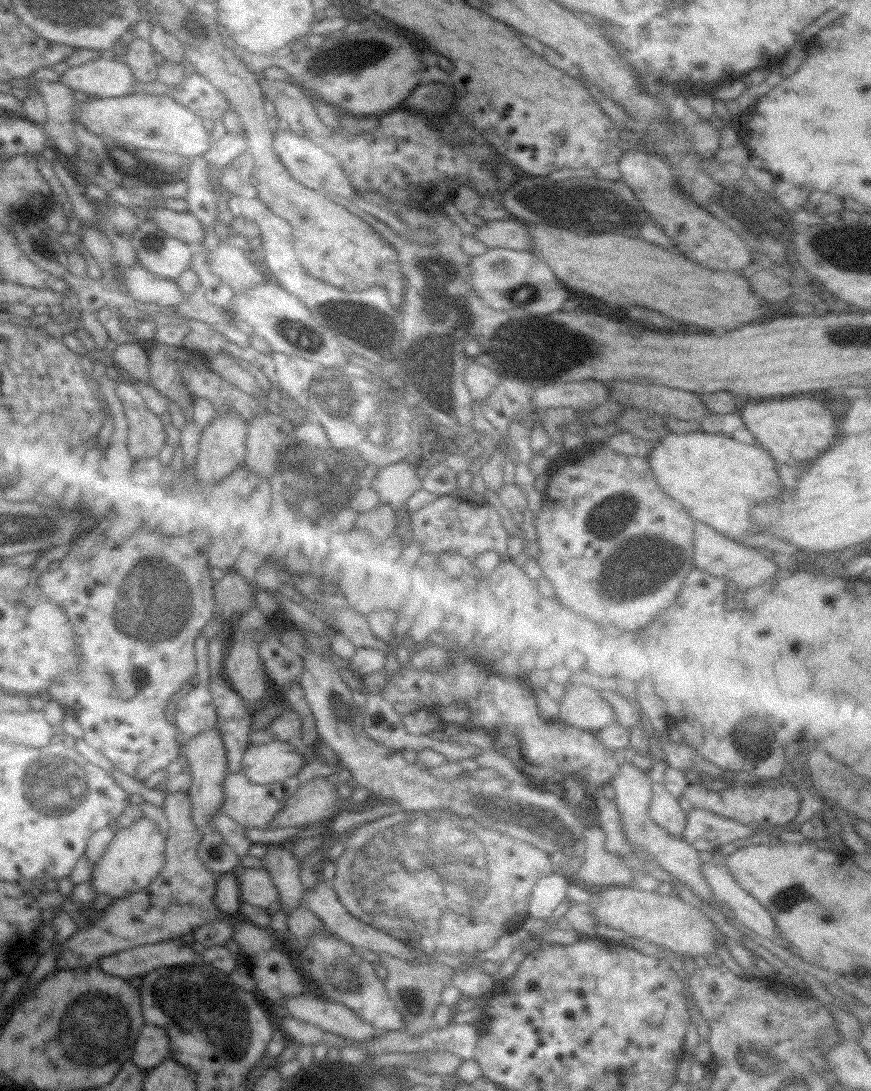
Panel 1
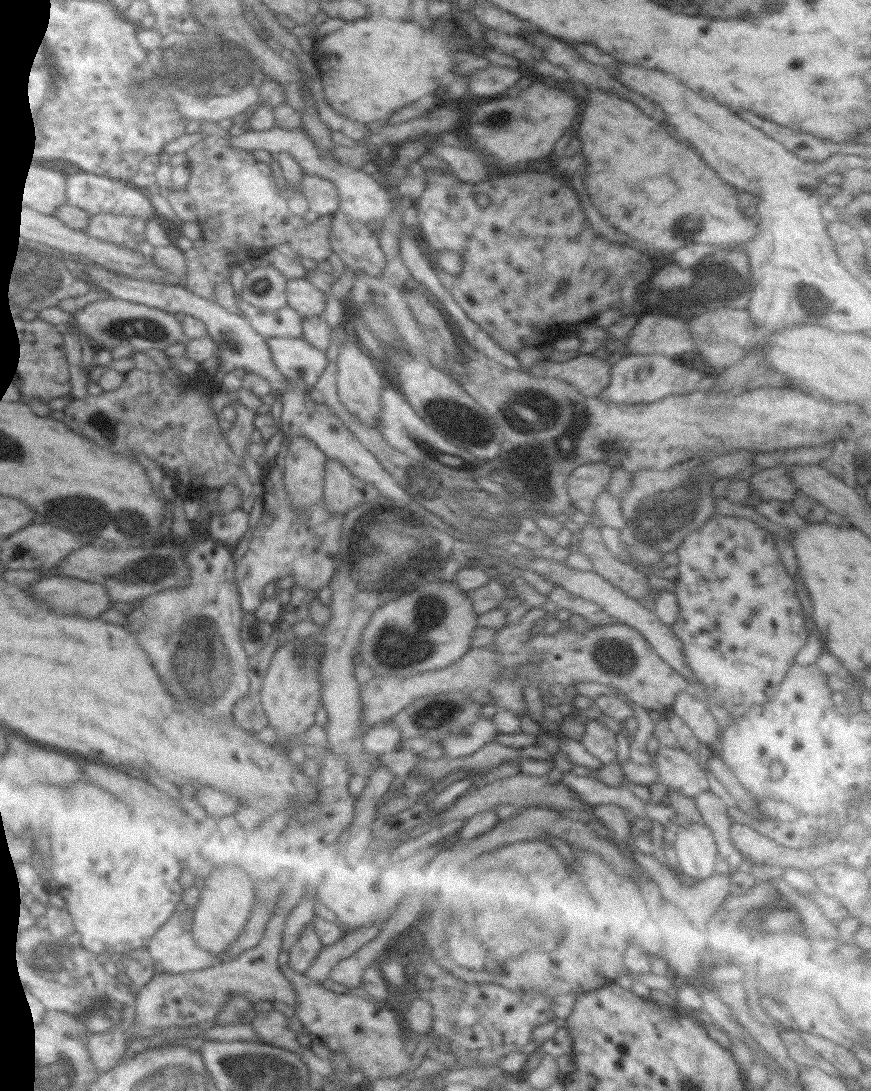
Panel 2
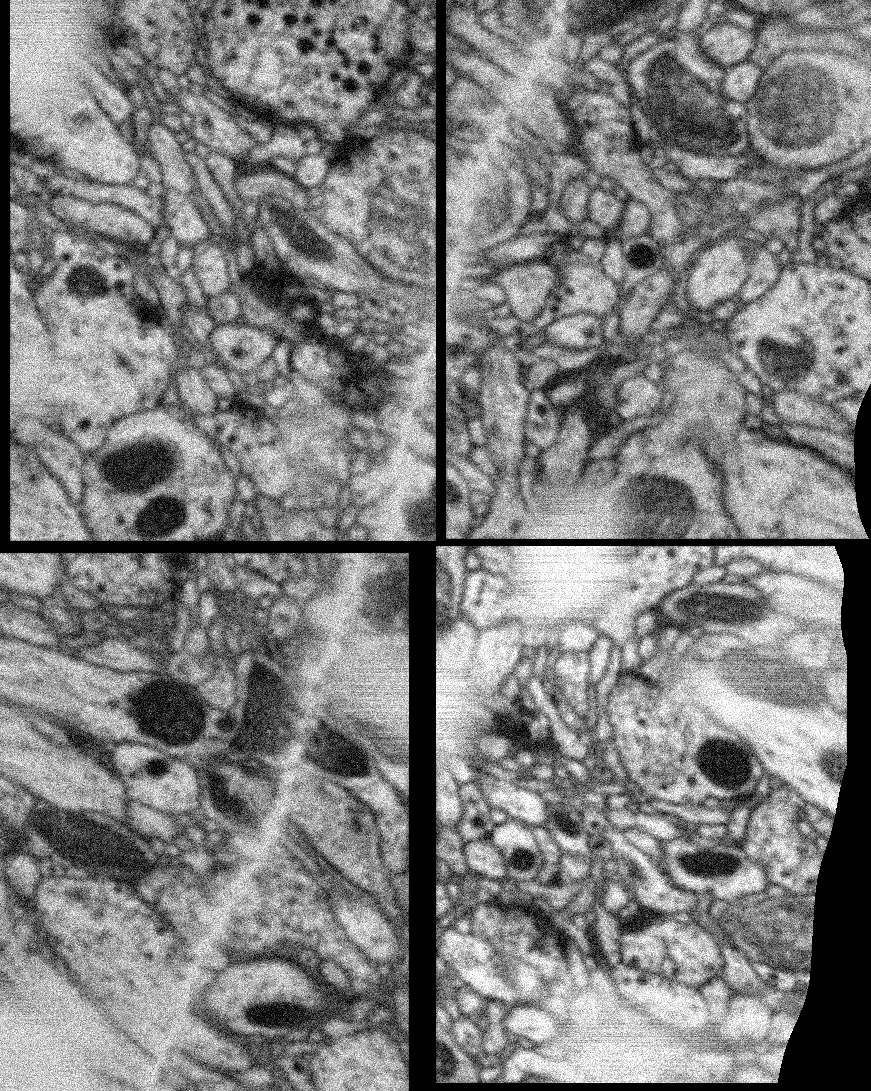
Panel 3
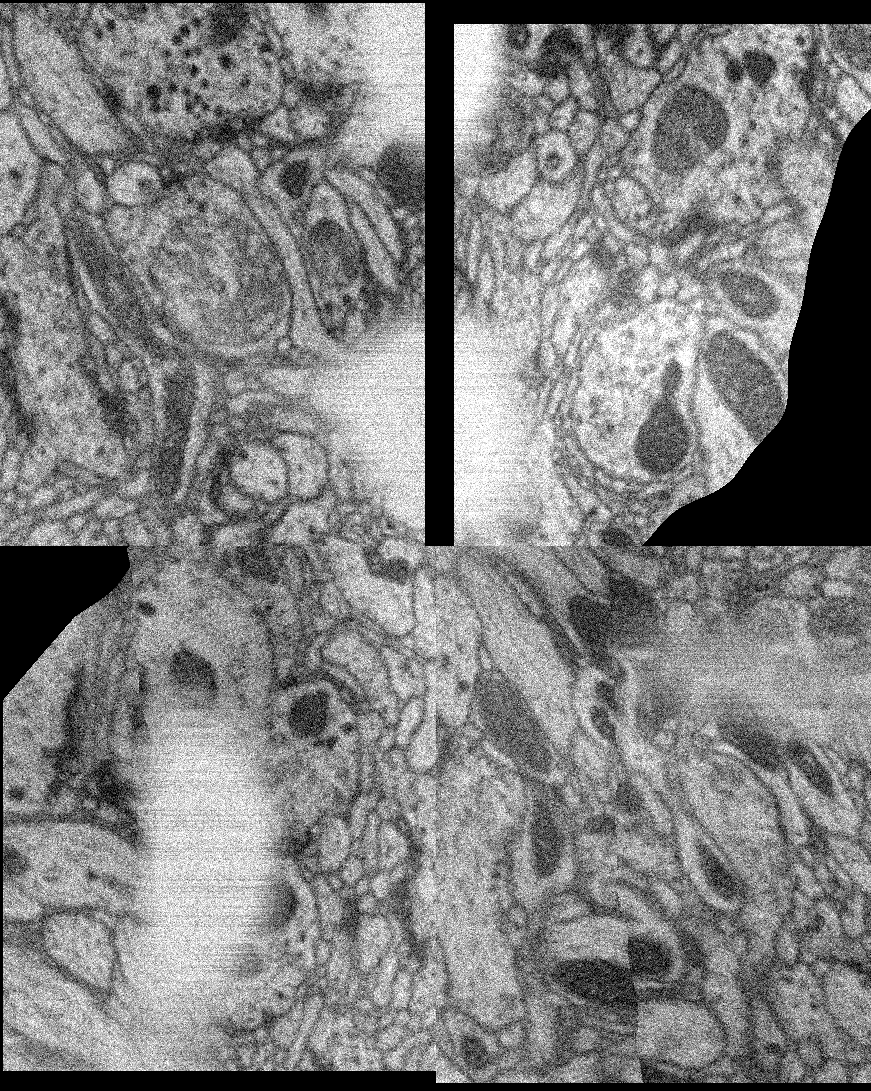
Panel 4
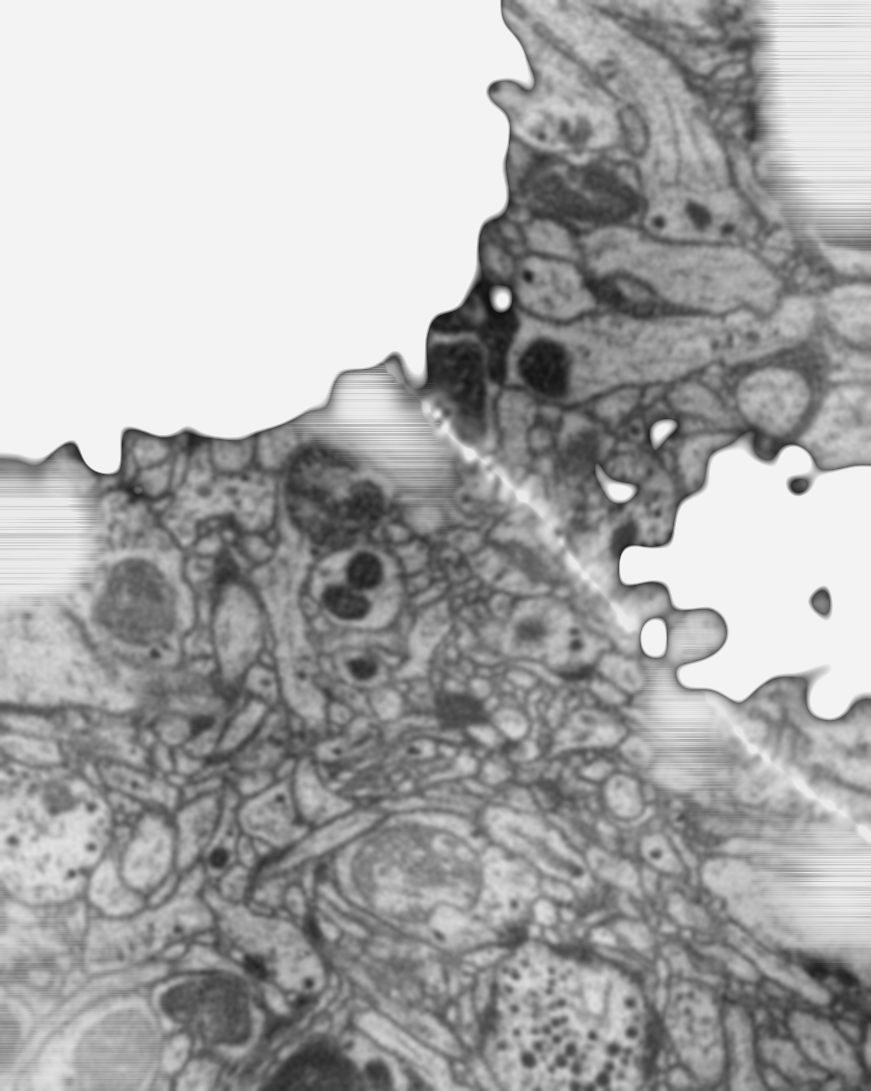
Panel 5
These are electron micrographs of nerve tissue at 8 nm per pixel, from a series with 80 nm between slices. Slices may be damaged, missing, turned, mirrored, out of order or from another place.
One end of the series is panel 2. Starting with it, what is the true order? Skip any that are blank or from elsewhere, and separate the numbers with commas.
2, 5, 3, 1, 4

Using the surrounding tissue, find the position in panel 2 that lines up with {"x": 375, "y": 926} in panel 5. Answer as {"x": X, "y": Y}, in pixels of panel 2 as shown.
{"x": 455, "y": 989}

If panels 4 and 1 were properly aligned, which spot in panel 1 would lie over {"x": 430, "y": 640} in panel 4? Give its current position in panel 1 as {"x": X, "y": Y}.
{"x": 708, "y": 875}

